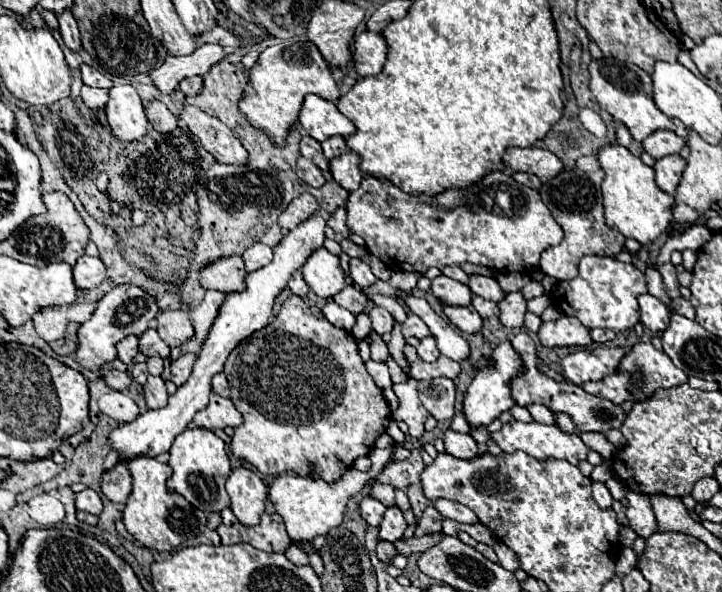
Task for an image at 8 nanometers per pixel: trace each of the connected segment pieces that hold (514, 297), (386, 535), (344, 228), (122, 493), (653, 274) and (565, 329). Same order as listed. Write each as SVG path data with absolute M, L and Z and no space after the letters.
M520 291L516 293L508 293L502 301L500 301L500 321L502 325L516 329L524 325L524 315L526 315L526 299Z
M392 505L392 507L388 507L388 511L384 513L384 519L380 523L380 539L394 543L394 541L402 539L406 527L408 527L408 523L406 523L400 507Z
M338 207L334 213L332 213L332 217L328 219L328 223L326 223L334 233L338 233L338 235L342 235L342 237L348 237L350 235L350 227L346 225L346 207Z
M118 463L112 469L106 469L102 473L100 483L102 483L102 493L114 503L124 503L132 491L132 477L126 463Z
M648 267L646 269L646 277L648 277L648 287L650 287L650 293L652 295L656 295L658 299L664 299L664 303L668 303L668 309L672 311L672 307L670 307L670 297L666 295L666 291L664 291L664 283L662 283L662 277L660 277L660 273L658 273L658 269L656 267Z
M560 317L540 325L538 337L546 347L588 347L592 343L590 331L576 317Z

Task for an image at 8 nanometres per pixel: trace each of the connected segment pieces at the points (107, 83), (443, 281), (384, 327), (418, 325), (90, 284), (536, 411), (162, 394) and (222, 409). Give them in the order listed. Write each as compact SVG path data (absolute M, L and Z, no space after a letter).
M82 65L80 67L80 73L82 73L82 81L86 85L90 85L90 87L104 87L104 89L110 89L112 87L112 81L106 79L100 71L96 71L90 65Z
M438 275L436 279L432 279L432 293L448 305L468 305L472 301L472 291L468 289L468 285L446 275Z
M372 307L370 319L372 319L374 331L378 331L380 335L382 333L390 333L392 327L394 327L394 317L386 309L382 309L382 307Z
M408 313L406 321L402 323L402 335L404 335L406 339L408 339L408 337L418 337L418 339L422 339L422 337L428 337L430 331L428 331L428 327L424 325L424 321L422 321L418 315Z
M82 255L74 265L74 283L80 289L100 287L104 277L106 277L106 267L100 257Z
M532 403L532 405L528 405L528 411L530 411L530 415L532 415L538 423L554 423L552 411L550 411L548 407L544 407L544 405Z
M148 375L148 381L144 383L144 399L146 399L146 405L150 409L164 407L164 403L168 401L168 391L166 391L162 377Z
M218 393L210 395L210 403L204 411L198 411L194 423L204 429L224 429L224 427L238 427L242 423L242 413L234 407L234 403Z

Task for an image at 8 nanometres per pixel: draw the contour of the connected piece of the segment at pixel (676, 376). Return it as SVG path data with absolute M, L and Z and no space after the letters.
M636 343L632 347L632 351L628 355L624 355L624 359L620 363L620 371L616 375L610 375L608 379L602 379L596 383L588 381L588 383L582 383L580 387L590 395L610 399L612 403L624 403L628 399L632 399L632 401L650 399L656 389L676 387L676 385L682 385L686 381L688 381L688 375L680 367L676 367L664 351L656 351L652 347L652 343Z

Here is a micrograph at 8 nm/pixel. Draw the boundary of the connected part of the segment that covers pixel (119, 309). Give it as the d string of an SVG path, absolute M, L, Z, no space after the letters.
M118 285L112 291L108 291L98 309L94 311L94 315L82 323L82 327L78 329L78 351L76 351L76 359L82 367L88 367L92 371L104 367L106 363L116 359L116 343L120 339L124 339L126 335L142 335L150 321L156 317L158 313L158 301L154 295L150 295L146 289L138 287L138 285Z

